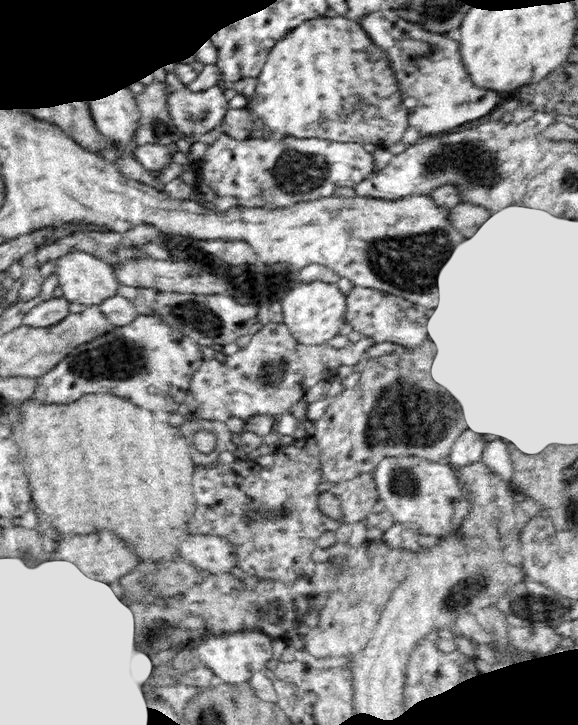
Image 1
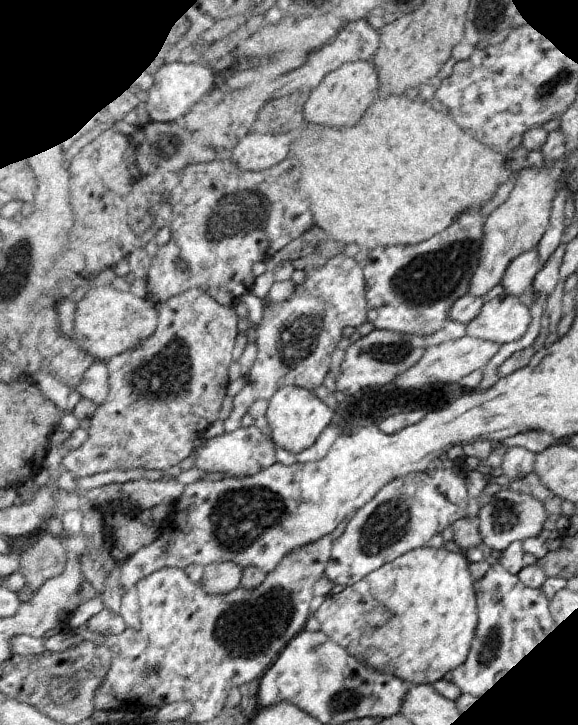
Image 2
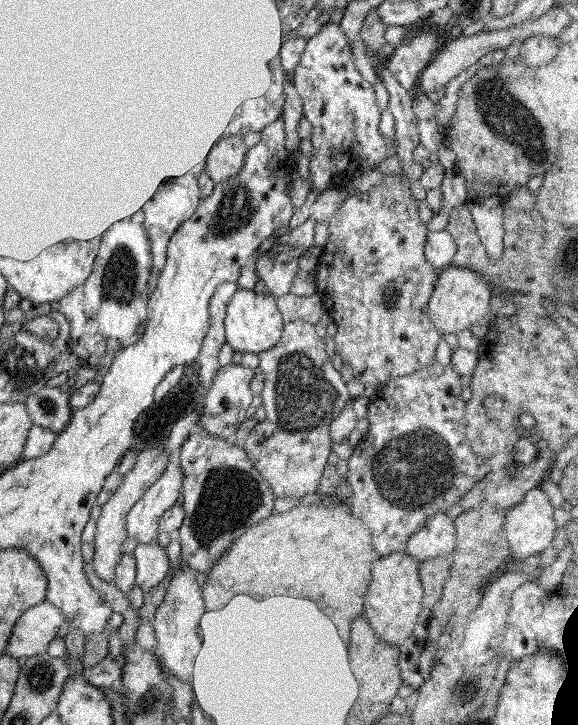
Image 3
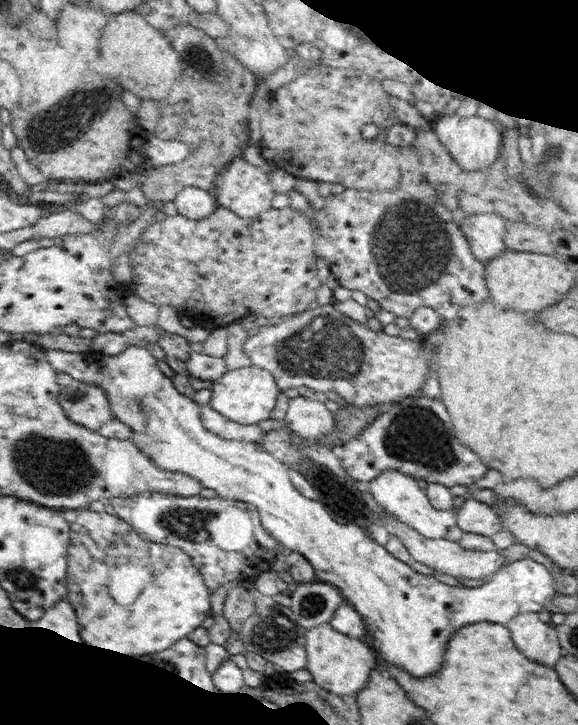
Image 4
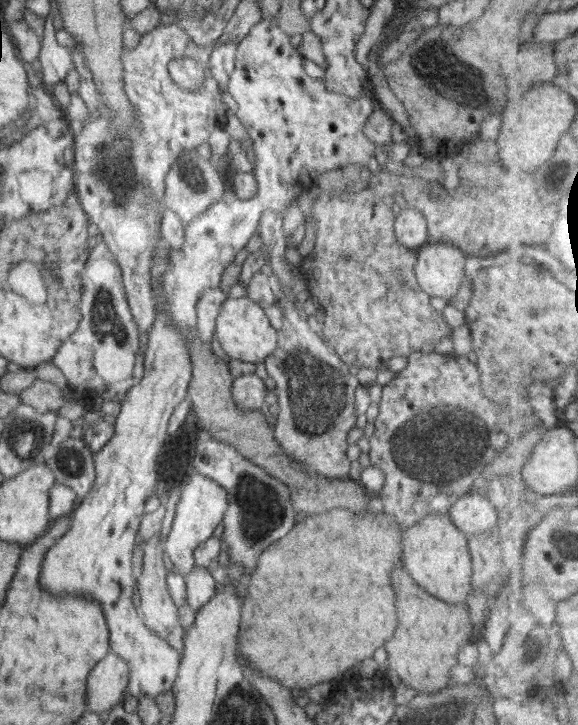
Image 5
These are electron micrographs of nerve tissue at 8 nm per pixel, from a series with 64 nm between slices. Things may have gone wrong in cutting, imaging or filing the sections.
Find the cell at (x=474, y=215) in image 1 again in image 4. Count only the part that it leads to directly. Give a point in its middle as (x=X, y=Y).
(x=86, y=403)

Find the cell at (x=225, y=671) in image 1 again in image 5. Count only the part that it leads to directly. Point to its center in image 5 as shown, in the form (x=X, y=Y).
(x=555, y=468)

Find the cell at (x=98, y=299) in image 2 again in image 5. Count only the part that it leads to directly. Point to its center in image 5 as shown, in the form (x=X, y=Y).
(x=440, y=270)

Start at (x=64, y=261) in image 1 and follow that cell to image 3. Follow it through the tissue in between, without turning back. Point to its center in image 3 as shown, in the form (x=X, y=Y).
(x=143, y=523)

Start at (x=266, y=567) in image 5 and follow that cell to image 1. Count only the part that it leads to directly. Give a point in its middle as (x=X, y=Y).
(x=99, y=462)

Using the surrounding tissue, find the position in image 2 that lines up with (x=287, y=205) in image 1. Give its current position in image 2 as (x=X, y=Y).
(x=377, y=493)

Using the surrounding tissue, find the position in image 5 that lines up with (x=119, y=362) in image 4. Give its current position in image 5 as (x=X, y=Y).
(x=236, y=201)

